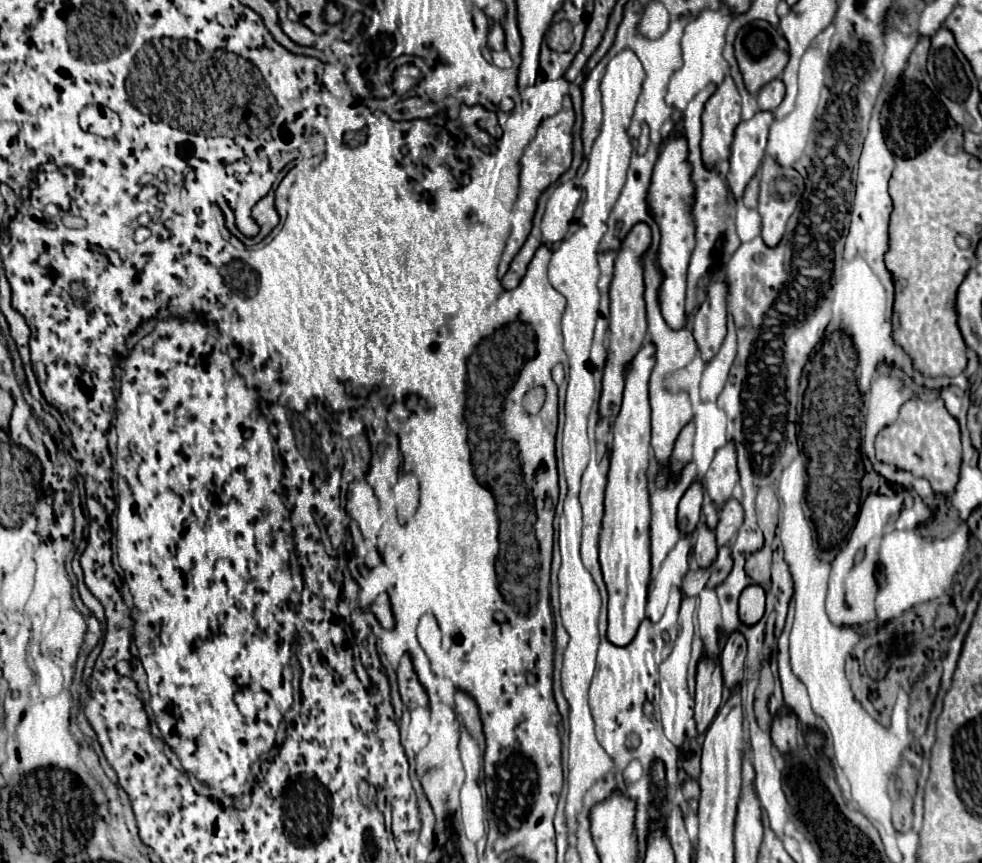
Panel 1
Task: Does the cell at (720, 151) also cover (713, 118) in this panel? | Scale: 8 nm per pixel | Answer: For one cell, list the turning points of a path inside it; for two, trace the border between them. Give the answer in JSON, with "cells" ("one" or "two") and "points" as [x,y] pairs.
{"cells":"one","points":[[711,132]]}

